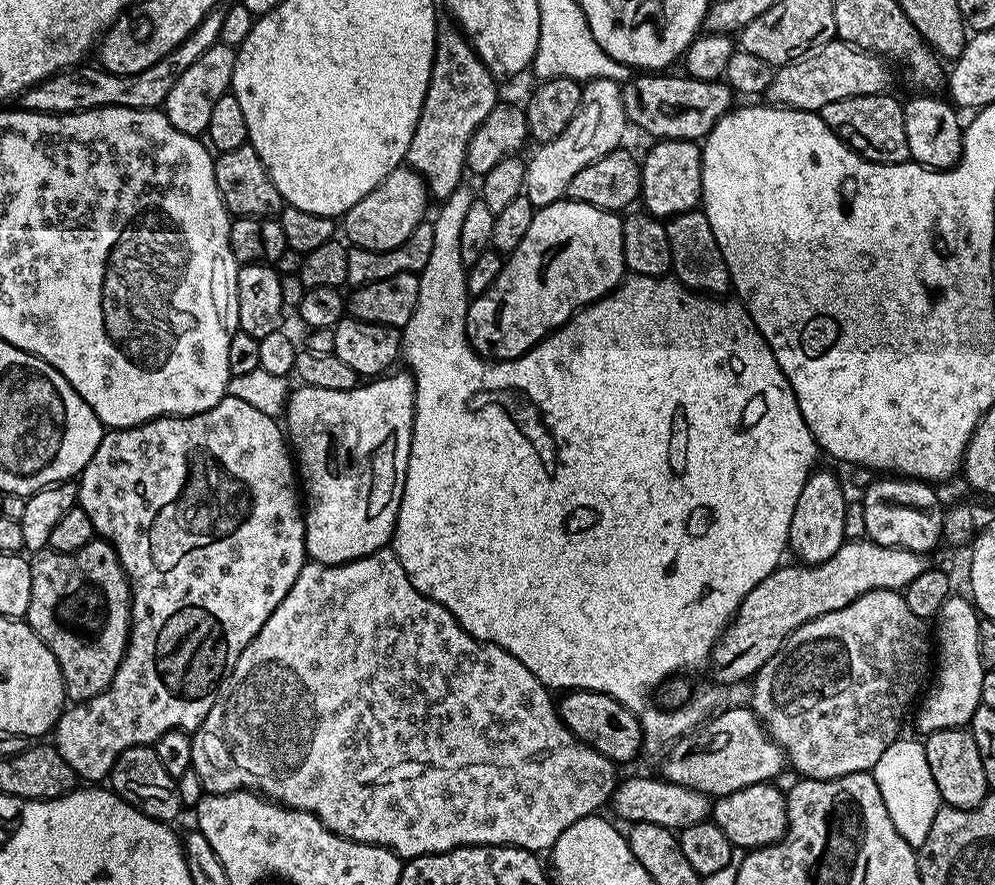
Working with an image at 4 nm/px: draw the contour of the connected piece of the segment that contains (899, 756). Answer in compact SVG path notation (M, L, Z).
M897 738L893 744L886 746L886 754L878 758L870 771L878 782L878 790L882 790L882 802L886 802L886 811L890 814L890 822L894 822L894 830L906 838L911 848L918 849L922 842L926 842L926 834L930 834L934 814L938 814L942 801L938 786L934 786L934 774L930 774L930 762L926 762L923 743L919 739L904 739Z

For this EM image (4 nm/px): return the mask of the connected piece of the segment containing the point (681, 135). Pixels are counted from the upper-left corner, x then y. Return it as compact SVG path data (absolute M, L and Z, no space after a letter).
M640 74L636 80L630 78L623 83L621 92L623 94L623 109L626 110L629 125L638 126L646 133L652 135L653 139L677 139L701 141L708 136L714 125L731 111L733 107L734 94L731 88L723 81L710 81L694 79L686 74L681 76L668 76L672 74Z

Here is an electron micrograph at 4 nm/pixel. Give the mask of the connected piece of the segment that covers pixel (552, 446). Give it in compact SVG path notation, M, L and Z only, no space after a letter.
M461 186L454 190L451 198L439 205L440 213L437 214L436 220L431 221L434 230L434 246L430 253L430 262L418 273L420 278L418 306L414 306L414 314L410 318L410 322L402 329L402 360L403 363L408 363L406 365L407 371L416 384L416 413L412 419L412 445L410 446L404 493L402 494L400 509L396 515L396 528L392 531L390 547L395 552L398 562L402 562L402 570L406 570L406 578L410 578L414 590L418 590L426 598L430 598L446 610L450 610L452 617L476 640L486 644L496 644L514 658L518 658L518 662L522 662L522 666L526 666L526 670L530 670L530 674L534 674L534 678L538 678L538 682L542 682L545 688L549 690L557 690L556 688L560 688L559 690L587 690L610 694L610 698L622 702L622 706L626 706L631 712L639 715L640 724L644 728L645 741L665 740L665 742L671 742L679 740L681 736L685 736L687 732L694 728L699 728L705 720L709 719L710 713L713 711L712 704L716 704L720 700L719 694L716 692L700 692L689 704L684 704L681 708L674 709L673 712L667 712L664 708L648 708L648 695L651 694L652 688L658 687L667 676L672 676L675 672L682 671L683 668L696 668L699 664L707 665L710 660L712 645L724 633L725 628L732 623L732 618L735 616L742 598L746 598L746 594L750 594L750 590L754 590L754 586L758 586L758 582L767 578L775 568L781 567L782 561L785 559L785 557L783 558L784 552L786 556L789 551L790 522L794 518L794 506L798 502L798 494L802 494L802 486L806 486L809 476L817 467L816 452L818 453L818 445L816 439L812 437L806 422L802 418L802 410L798 410L798 402L794 398L786 374L782 374L770 346L762 338L758 326L754 326L754 318L750 318L750 314L745 310L739 299L713 298L698 292L691 292L679 280L668 276L625 275L624 279L620 281L620 285L613 292L609 292L601 300L595 300L593 304L588 304L581 308L579 312L575 312L563 326L556 329L555 332L548 333L539 344L536 344L526 354L522 354L513 360L484 359L469 344L468 329L464 326L470 297L468 295L466 265L462 262L462 254L458 254L458 237L462 234L462 222L466 219L466 213L470 211L473 199L473 189L471 192L467 186Z

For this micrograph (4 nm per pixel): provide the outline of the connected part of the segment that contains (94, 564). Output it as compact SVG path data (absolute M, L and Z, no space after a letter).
M93 538L89 544L82 546L82 550L37 552L31 561L34 582L30 585L28 625L38 638L42 638L42 642L46 642L46 646L50 646L50 654L58 658L67 699L83 702L94 698L112 684L128 648L128 634L132 631L132 587L128 585L128 575L111 544L99 538Z

